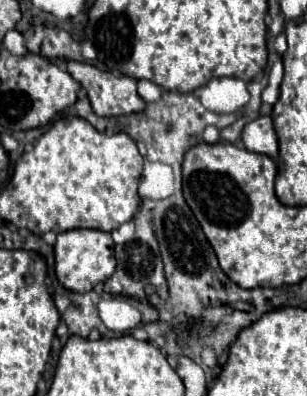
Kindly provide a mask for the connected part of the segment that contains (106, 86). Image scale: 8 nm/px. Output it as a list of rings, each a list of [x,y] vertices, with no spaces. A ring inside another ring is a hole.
[[[65,61],[67,71],[75,81],[87,91],[91,107],[101,117],[129,115],[133,111],[141,111],[145,101],[137,95],[137,81],[127,75],[115,77],[111,71],[101,71],[89,63],[81,61]]]

